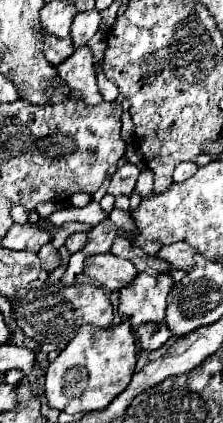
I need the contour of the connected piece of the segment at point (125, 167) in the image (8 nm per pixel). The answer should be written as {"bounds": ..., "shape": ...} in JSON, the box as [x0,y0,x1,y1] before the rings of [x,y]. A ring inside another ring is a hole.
{"bounds":[109,162,139,196],"shape":[[[123,162],[117,172],[111,176],[111,184],[109,184],[109,194],[113,196],[121,196],[121,194],[131,194],[133,188],[135,188],[135,182],[137,182],[137,176],[139,176],[139,168],[131,162]]]}

